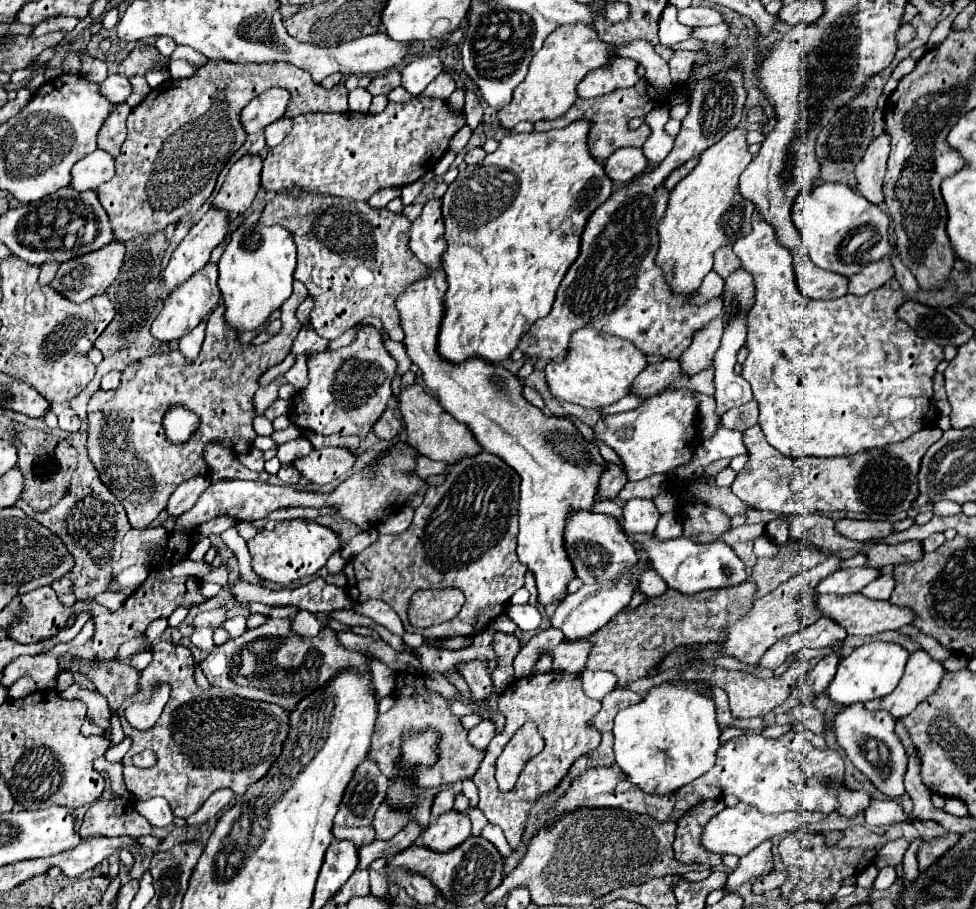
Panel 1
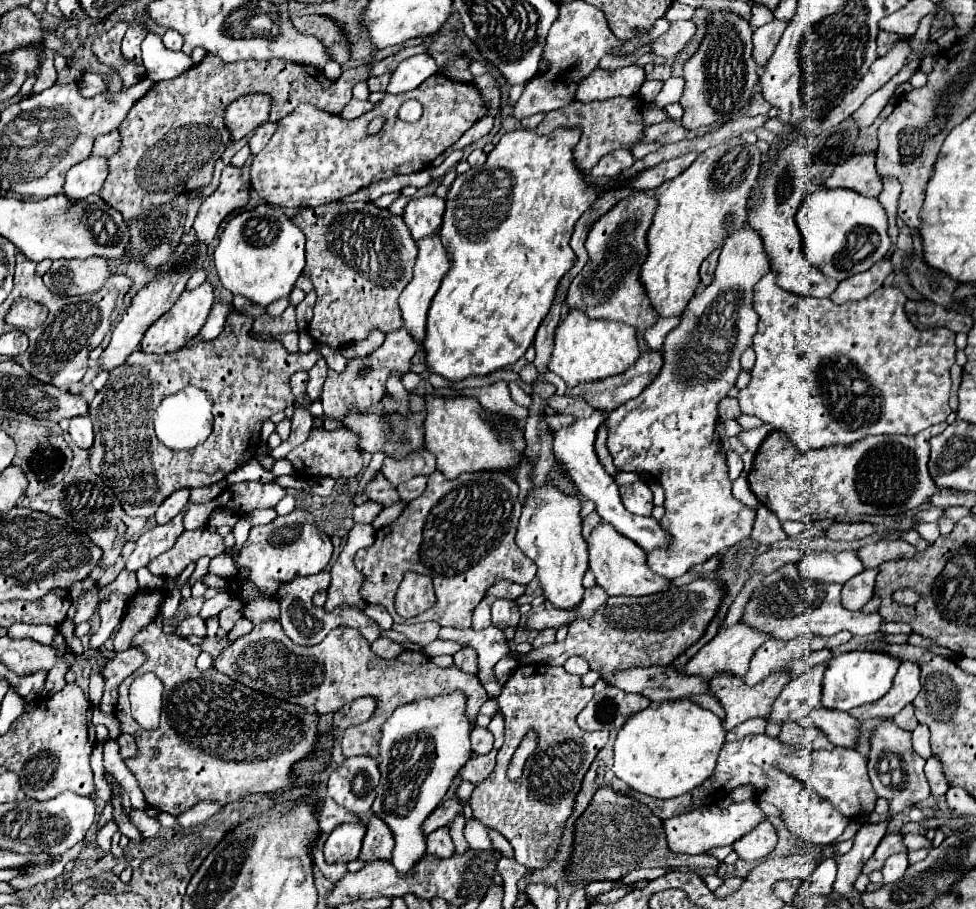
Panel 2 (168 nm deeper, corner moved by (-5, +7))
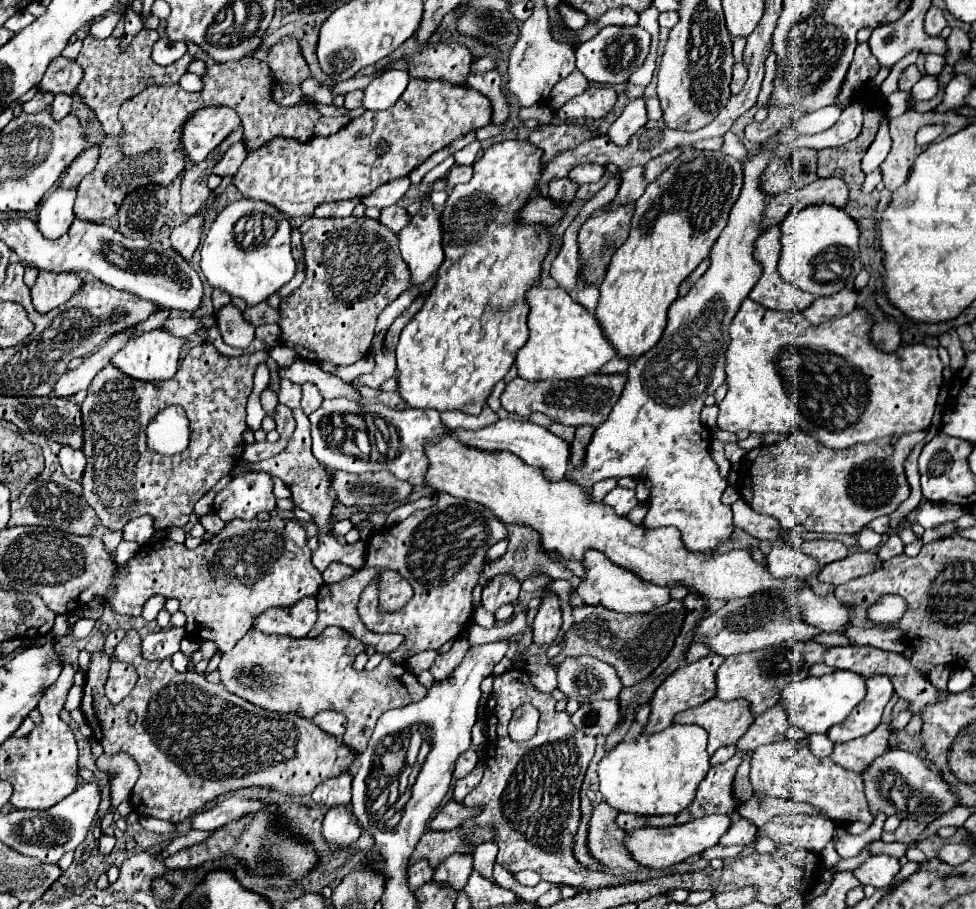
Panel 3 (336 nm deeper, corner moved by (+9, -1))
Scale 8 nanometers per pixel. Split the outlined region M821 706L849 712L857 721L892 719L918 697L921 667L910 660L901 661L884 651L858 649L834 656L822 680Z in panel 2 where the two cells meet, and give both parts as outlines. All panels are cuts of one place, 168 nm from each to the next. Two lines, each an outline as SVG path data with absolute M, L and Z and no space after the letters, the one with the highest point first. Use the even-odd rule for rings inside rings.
M858 649L834 656L828 663L822 680L821 706L850 712L853 708L878 701L893 686L901 660L884 651Z
M910 660L901 661L893 686L878 701L869 702L850 710L850 715L857 721L876 718L876 720L892 719L895 714L918 697L921 686L921 667Z

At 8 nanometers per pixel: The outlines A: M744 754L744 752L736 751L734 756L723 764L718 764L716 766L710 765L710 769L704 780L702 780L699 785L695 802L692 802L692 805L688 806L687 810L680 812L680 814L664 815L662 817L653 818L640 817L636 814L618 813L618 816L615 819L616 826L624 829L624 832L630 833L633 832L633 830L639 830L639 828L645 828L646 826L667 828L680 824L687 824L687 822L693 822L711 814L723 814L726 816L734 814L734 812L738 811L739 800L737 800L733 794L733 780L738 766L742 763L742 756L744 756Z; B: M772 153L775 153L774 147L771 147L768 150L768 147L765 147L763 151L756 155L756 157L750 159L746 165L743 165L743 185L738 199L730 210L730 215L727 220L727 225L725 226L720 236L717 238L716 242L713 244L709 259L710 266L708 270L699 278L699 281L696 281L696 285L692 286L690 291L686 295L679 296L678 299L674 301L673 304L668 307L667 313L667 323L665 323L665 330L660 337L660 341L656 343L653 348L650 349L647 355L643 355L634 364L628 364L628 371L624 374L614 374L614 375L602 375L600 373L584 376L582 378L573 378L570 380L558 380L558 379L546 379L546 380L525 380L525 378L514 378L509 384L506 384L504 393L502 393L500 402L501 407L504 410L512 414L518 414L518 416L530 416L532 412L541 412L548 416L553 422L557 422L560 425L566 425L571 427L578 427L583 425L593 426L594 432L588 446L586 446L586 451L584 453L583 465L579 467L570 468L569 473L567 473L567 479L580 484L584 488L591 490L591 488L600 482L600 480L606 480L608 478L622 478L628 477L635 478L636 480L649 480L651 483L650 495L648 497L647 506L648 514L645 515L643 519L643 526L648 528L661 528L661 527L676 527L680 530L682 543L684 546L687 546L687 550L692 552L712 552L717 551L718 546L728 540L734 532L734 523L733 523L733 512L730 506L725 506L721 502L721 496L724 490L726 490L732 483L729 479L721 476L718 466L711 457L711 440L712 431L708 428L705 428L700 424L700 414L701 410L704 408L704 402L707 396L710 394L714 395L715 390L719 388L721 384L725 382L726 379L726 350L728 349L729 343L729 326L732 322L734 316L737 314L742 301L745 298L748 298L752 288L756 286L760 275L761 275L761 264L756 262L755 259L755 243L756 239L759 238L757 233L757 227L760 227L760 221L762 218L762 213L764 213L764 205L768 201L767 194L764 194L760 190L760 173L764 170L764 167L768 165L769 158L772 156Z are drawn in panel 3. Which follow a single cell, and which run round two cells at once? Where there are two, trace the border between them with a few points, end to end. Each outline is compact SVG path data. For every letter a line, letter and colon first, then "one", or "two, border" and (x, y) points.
A: one
B: two, border (625, 372), (625, 384), (618, 399), (605, 419), (595, 428)

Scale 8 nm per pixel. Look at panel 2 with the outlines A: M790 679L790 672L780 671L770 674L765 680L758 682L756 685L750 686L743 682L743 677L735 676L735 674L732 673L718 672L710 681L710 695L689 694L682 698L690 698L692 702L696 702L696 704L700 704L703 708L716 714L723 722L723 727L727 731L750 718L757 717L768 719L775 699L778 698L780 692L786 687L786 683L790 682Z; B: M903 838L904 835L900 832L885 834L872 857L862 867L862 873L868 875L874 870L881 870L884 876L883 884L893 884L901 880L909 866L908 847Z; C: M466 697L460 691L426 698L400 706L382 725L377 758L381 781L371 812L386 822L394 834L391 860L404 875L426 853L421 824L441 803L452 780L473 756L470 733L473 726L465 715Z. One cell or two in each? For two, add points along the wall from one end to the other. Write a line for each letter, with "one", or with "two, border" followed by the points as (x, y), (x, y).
A: two, border (710, 694), (720, 702), (724, 709), (725, 716), (723, 722)
B: two, border (906, 853), (893, 853), (883, 863), (881, 869)
C: one

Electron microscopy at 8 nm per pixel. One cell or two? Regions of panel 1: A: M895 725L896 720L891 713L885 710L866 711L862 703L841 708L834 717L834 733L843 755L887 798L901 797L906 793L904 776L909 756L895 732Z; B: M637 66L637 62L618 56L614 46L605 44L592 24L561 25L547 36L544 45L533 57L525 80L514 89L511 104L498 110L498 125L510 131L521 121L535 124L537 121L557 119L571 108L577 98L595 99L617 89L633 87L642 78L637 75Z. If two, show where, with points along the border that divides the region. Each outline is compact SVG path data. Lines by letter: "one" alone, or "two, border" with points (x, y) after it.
A: one
B: two, border (617, 55), (611, 61), (591, 70), (576, 85), (575, 92), (578, 97)

